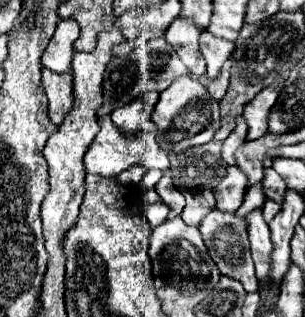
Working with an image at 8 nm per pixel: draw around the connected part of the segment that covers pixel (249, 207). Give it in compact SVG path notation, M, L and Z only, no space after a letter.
M257 183L257 185L253 185L253 187L249 187L247 189L247 195L245 195L245 201L243 201L243 205L235 211L235 215L247 215L249 211L253 211L253 207L261 207L265 203L265 195L263 195L263 191L261 191L261 185Z

